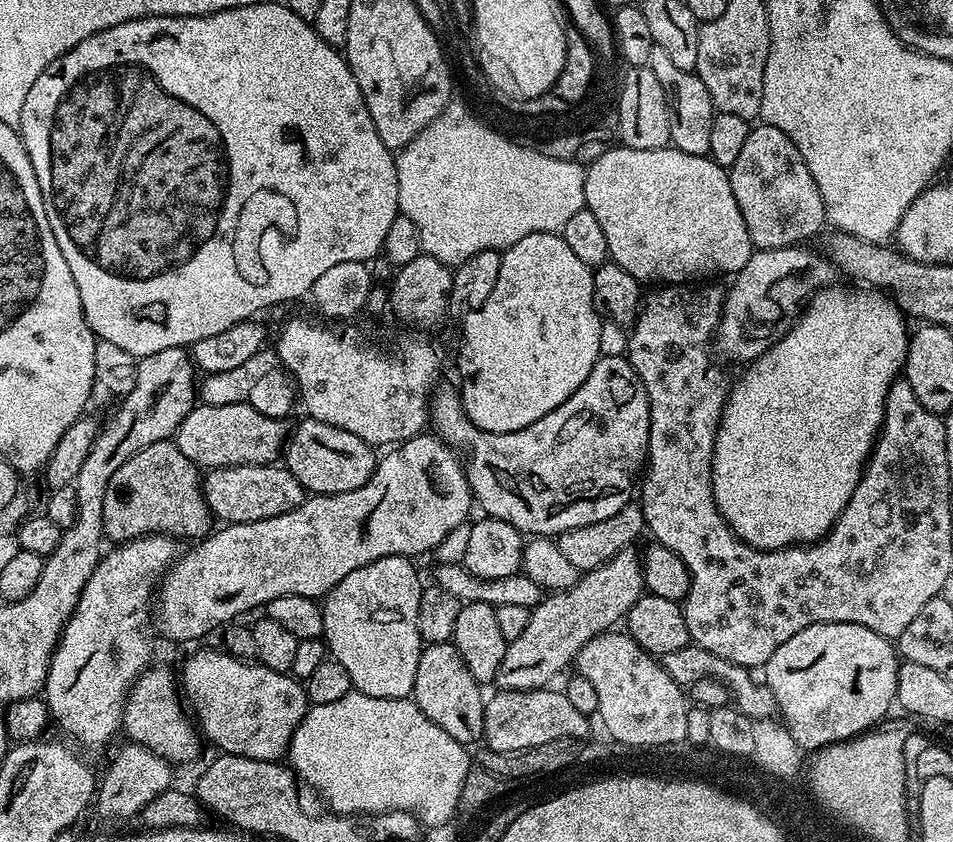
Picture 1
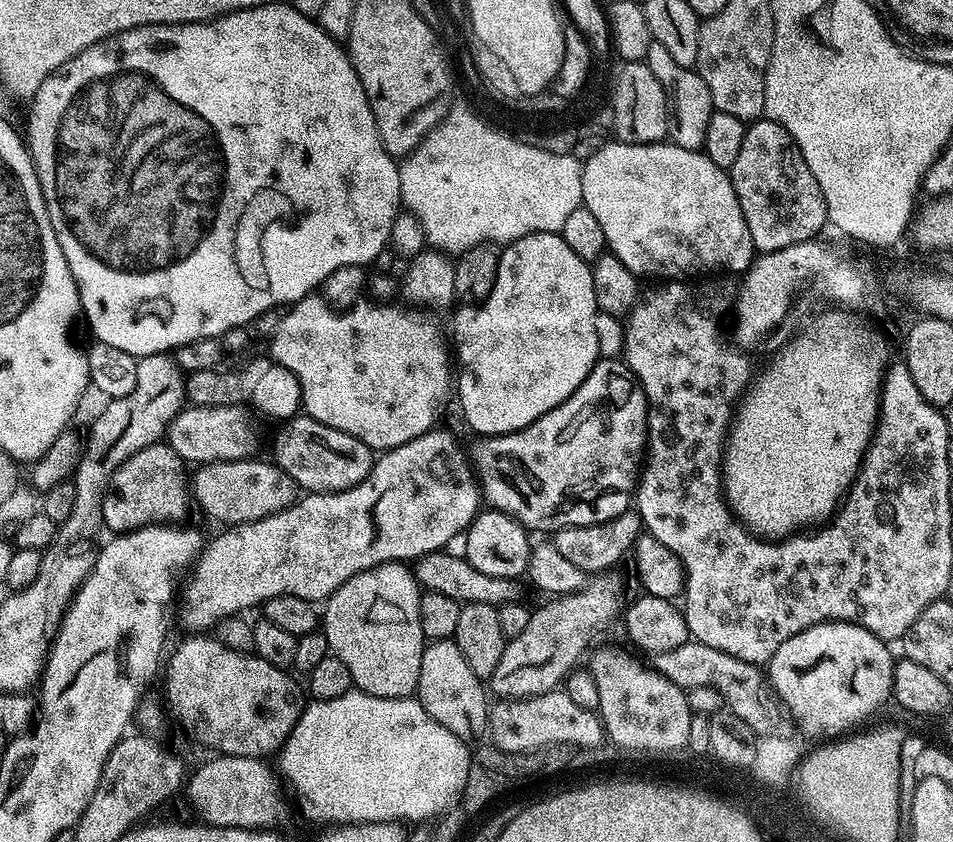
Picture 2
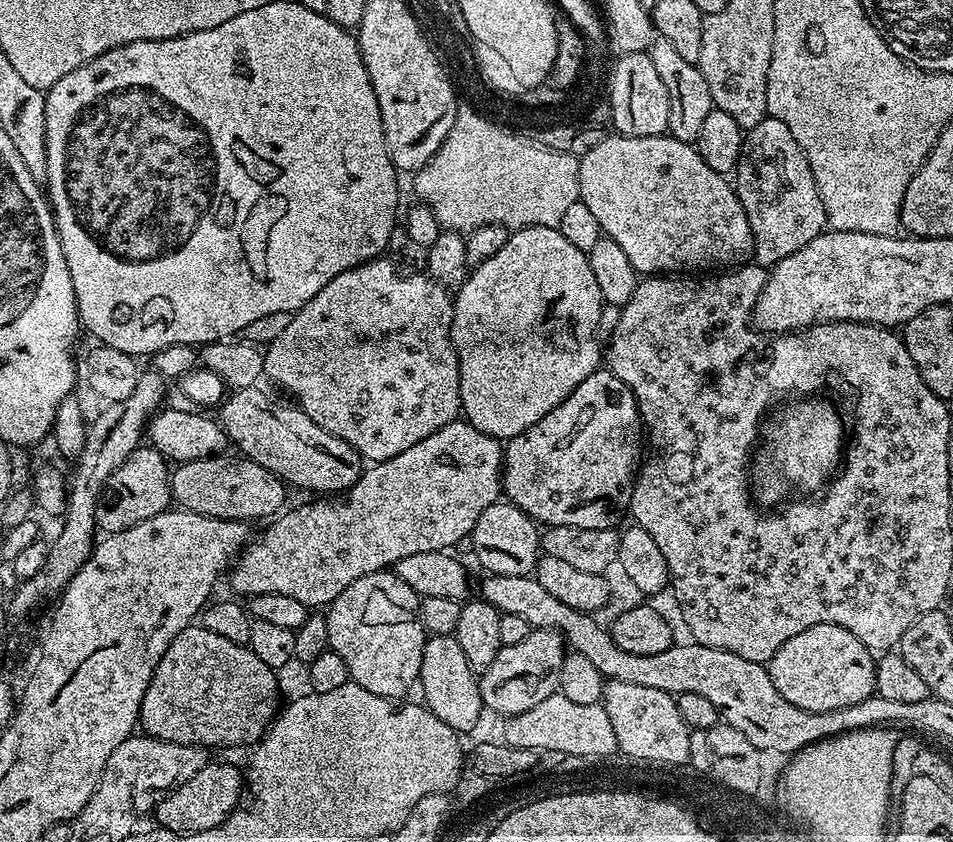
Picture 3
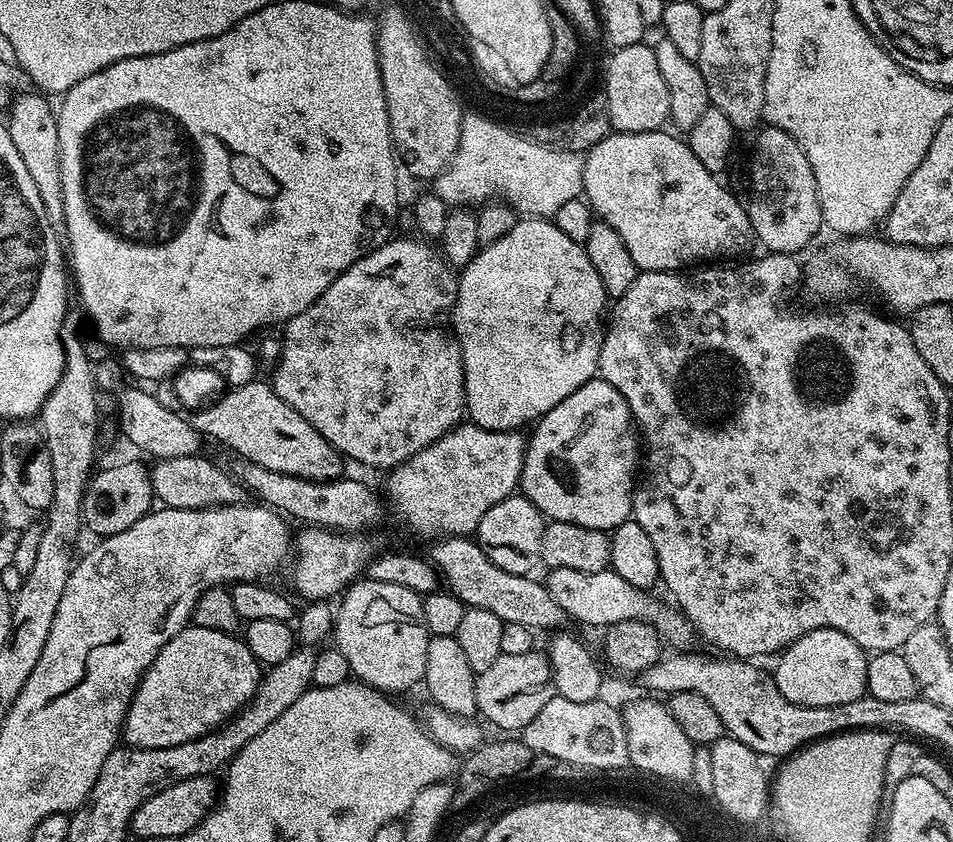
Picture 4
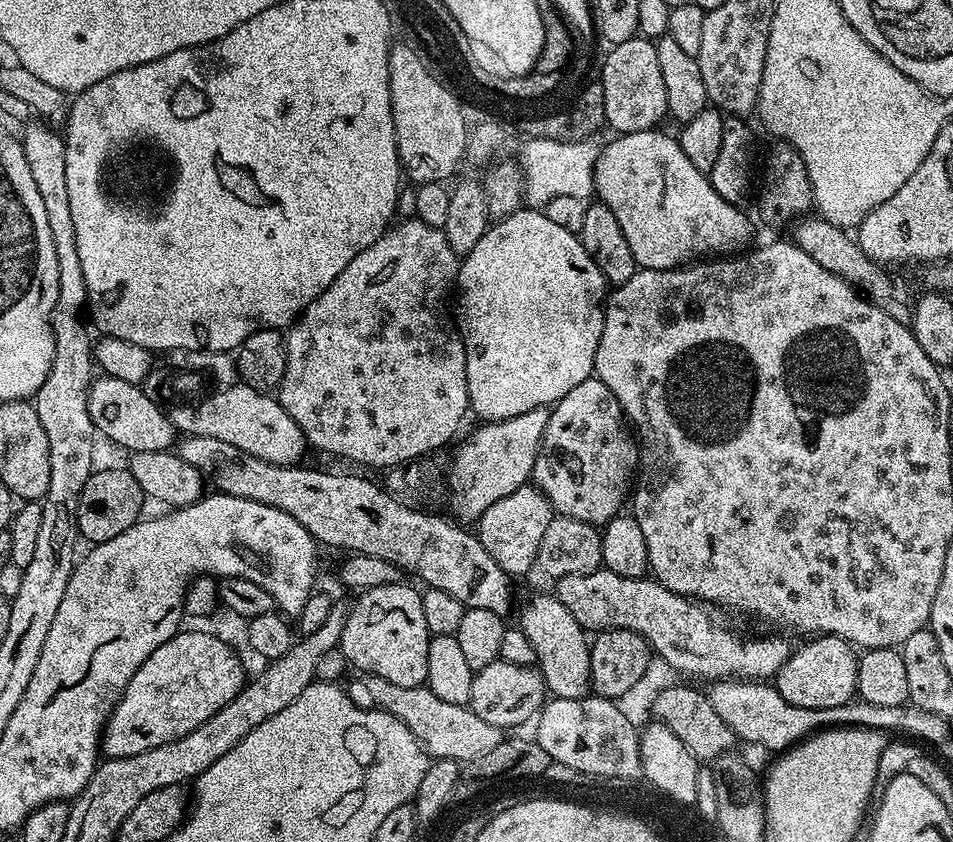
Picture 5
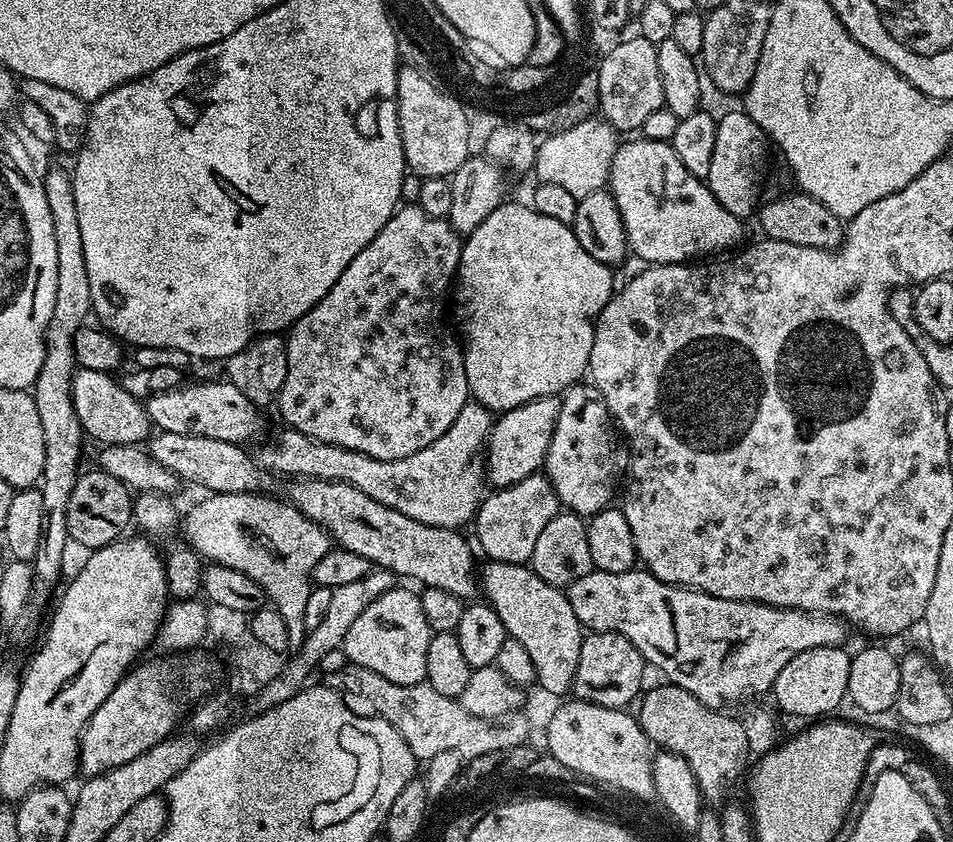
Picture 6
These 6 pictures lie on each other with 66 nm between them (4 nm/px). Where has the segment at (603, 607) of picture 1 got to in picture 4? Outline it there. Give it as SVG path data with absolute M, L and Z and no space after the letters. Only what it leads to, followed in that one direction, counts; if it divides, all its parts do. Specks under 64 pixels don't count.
M543 651L502 654L476 678L476 711L496 728L522 730L554 695L552 667Z

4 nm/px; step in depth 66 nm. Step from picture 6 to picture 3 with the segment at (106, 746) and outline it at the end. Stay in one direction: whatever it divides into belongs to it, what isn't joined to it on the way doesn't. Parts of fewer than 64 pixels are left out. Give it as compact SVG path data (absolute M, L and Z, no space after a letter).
M201 626L186 627L176 635L174 642L170 642L166 654L162 654L162 662L158 662L154 670L154 678L150 678L150 686L146 686L140 707L139 727L143 735L156 740L196 744L209 750L240 748L243 744L255 746L272 727L281 707L280 684L276 676L277 673L266 666L266 662L262 662L262 658L258 658L251 648L230 642Z

